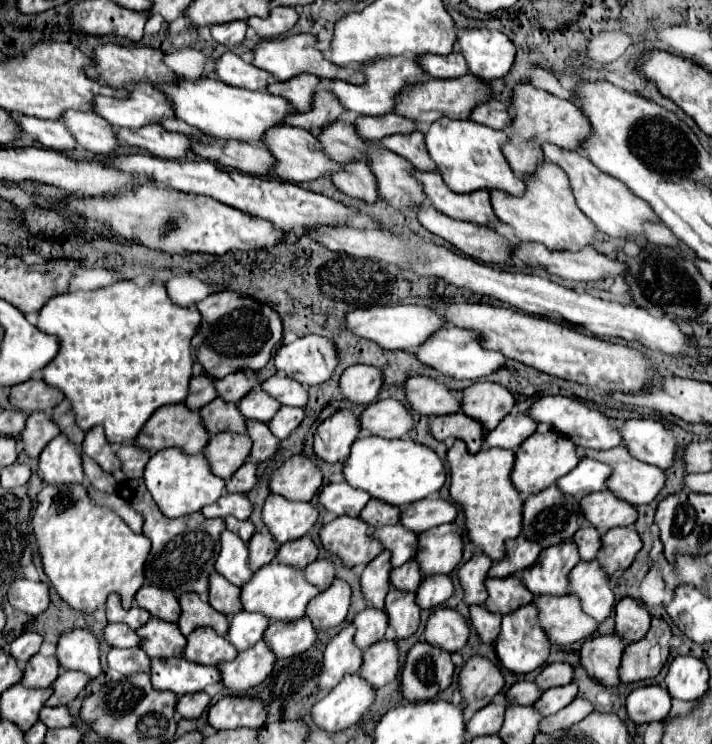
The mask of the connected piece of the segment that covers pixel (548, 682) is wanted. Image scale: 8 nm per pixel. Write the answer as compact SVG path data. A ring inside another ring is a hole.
M563 662L549 664L549 666L545 666L537 674L535 684L539 688L543 688L543 690L549 690L553 686L565 686L565 684L569 684L571 682L571 676L573 676L573 668L569 664L563 664Z

